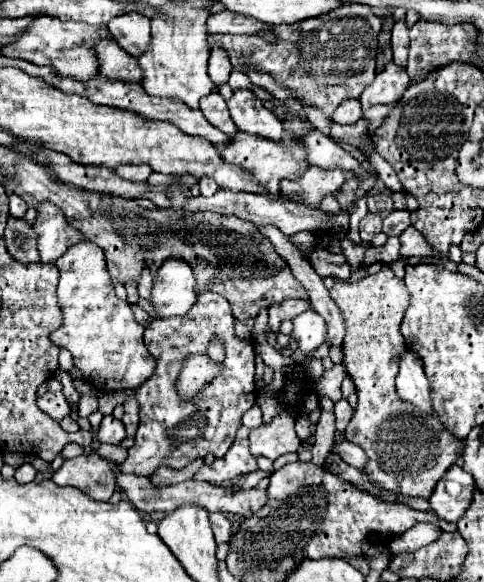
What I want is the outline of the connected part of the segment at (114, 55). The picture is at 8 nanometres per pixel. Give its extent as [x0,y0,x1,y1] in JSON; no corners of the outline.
[96,39,144,83]

